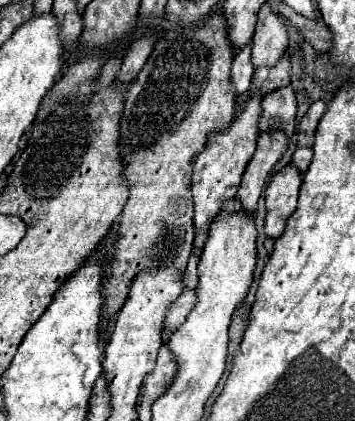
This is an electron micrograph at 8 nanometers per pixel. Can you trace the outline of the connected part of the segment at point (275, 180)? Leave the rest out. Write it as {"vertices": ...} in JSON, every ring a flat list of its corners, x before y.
{"vertices":[[294,163,276,171,266,187,266,235,278,239,288,217,296,211,302,173]]}

